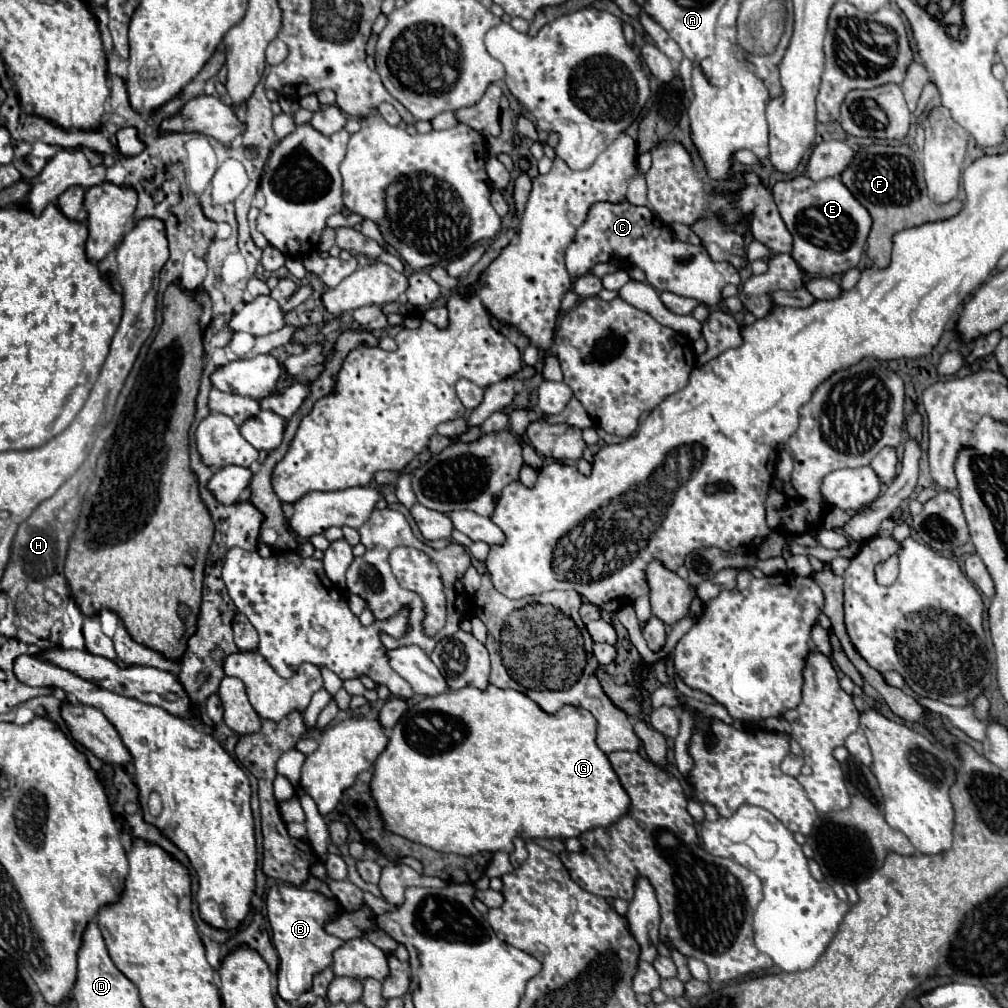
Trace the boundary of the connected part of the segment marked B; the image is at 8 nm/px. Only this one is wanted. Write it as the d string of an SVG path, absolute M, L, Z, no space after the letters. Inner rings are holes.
M274 885L266 897L268 921L272 929L272 943L280 955L278 993L286 1001L294 1001L300 993L310 989L312 977L332 963L332 951L342 945L342 939L324 931L328 919L338 917L336 903L316 891L298 889L294 885Z

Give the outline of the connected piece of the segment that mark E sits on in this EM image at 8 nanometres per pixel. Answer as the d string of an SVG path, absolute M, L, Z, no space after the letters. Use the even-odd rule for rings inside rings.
M798 175L788 181L778 181L772 193L780 215L794 237L792 257L806 273L812 277L834 277L860 263L872 217L838 177L816 183L806 175Z

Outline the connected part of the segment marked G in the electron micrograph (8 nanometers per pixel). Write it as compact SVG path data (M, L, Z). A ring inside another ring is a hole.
M468 685L468 687L458 689L458 691L446 691L446 693L440 693L436 697L422 699L420 703L410 707L410 711L394 725L390 739L388 739L388 747L380 753L380 757L374 763L370 793L378 805L378 811L382 813L382 819L386 821L386 829L390 829L390 833L398 833L400 837L406 837L410 841L426 845L434 851L456 853L456 855L476 855L480 851L512 853L512 841L518 835L522 839L578 837L580 833L590 831L594 827L612 825L630 807L628 793L622 789L608 757L596 745L596 719L586 709L580 709L580 707L576 709L572 705L566 705L558 713L548 715L524 693L518 693L514 689L500 689L494 685L488 685L486 691L480 691L472 685Z

